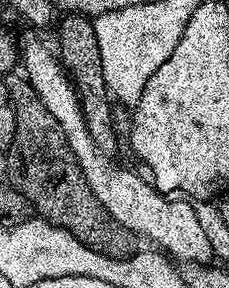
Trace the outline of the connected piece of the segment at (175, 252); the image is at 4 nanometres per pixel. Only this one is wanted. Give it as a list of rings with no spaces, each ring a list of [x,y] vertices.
[[[30,40],[22,46],[23,75],[34,86],[38,98],[42,98],[42,106],[54,114],[58,126],[62,126],[62,134],[66,134],[66,142],[70,142],[70,150],[74,150],[74,158],[78,158],[78,166],[82,166],[82,174],[98,202],[114,218],[114,222],[122,222],[126,230],[130,230],[138,238],[144,236],[153,240],[159,251],[167,254],[173,261],[202,263],[207,265],[213,259],[209,239],[206,238],[198,217],[191,203],[184,200],[172,200],[171,195],[148,184],[140,176],[135,176],[128,168],[116,168],[116,162],[102,155],[98,146],[90,138],[86,118],[80,109],[80,98],[76,94],[71,79],[59,59],[40,40]]]

